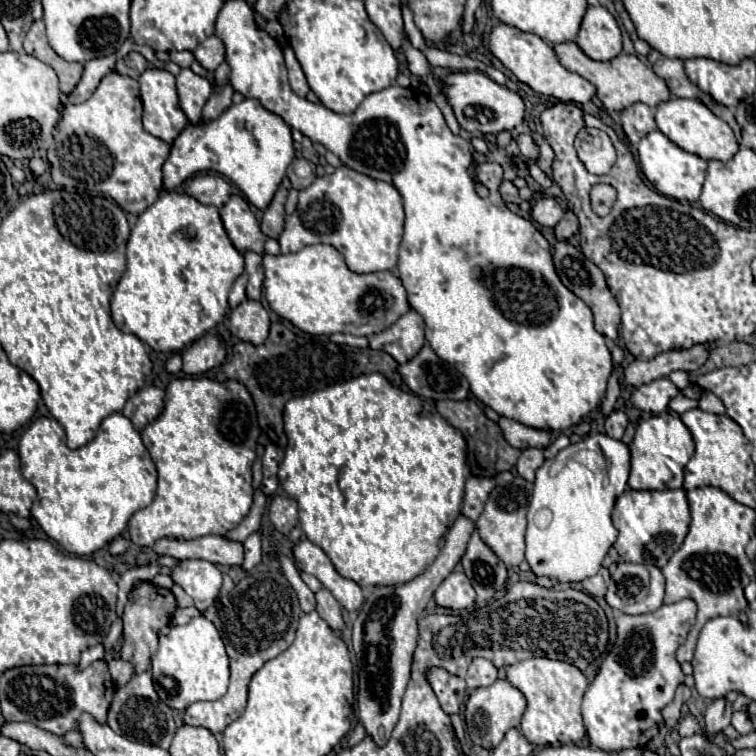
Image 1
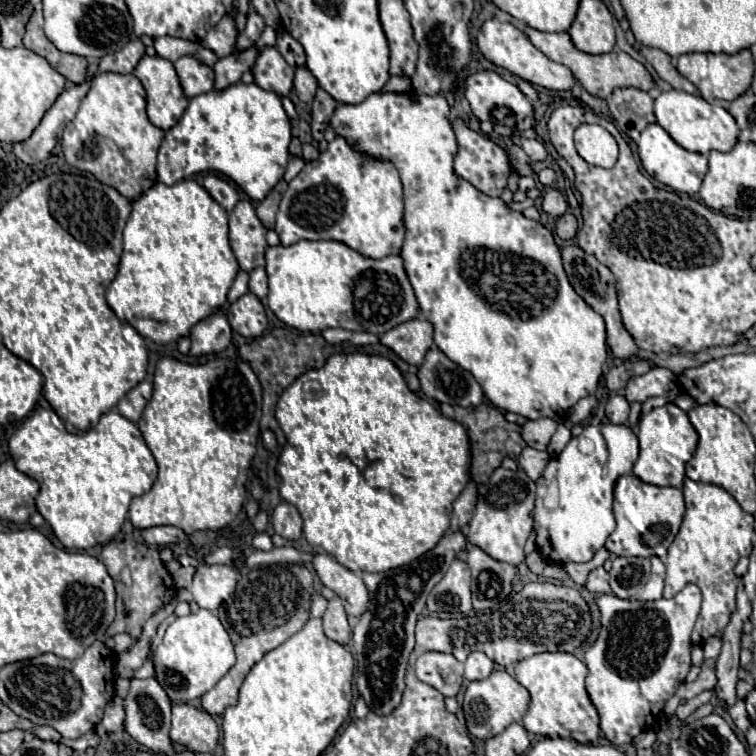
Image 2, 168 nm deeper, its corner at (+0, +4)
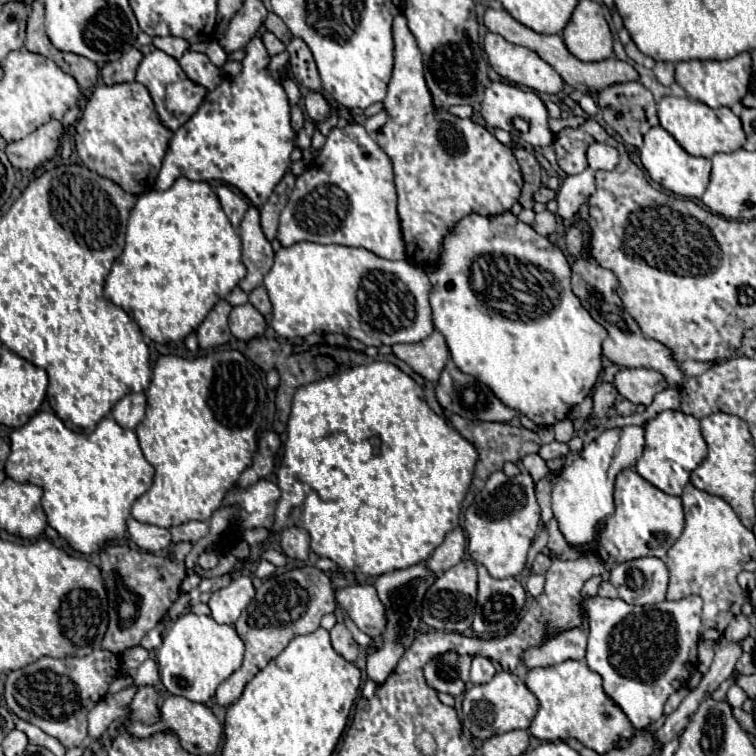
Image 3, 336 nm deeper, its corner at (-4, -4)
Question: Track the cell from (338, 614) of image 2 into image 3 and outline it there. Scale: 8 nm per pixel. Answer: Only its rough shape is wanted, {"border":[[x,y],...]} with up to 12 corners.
{"border":[[344,623],[330,631],[332,647],[346,661],[354,663],[358,645]]}

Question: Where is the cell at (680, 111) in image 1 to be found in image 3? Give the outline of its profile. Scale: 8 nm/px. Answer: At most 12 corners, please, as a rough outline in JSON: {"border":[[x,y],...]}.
{"border":[[686,97],[658,103],[660,125],[690,151],[712,157],[746,141],[728,107]]}

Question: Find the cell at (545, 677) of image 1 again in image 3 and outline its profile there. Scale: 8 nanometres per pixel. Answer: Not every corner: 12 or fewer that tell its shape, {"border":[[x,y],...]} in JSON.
{"border":[[584,661],[528,671],[540,741],[604,755],[634,729]]}

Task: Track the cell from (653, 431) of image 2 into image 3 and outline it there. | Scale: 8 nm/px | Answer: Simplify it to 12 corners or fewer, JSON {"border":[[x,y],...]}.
{"border":[[662,411],[644,425],[636,471],[682,495],[708,449],[700,421]]}

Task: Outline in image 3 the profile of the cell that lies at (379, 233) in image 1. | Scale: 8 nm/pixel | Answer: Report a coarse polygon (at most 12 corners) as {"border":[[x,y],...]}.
{"border":[[334,127],[278,241],[406,259],[390,157]]}

